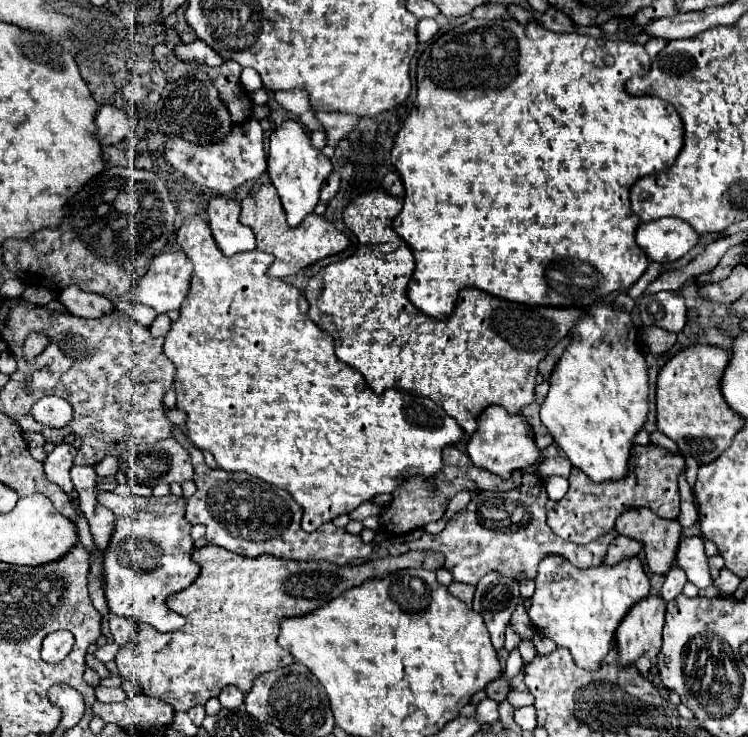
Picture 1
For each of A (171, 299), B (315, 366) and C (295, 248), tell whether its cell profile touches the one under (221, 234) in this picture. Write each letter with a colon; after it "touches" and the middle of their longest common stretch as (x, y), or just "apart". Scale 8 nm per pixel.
A: apart
B: touches (219, 248)
C: touches (246, 225)

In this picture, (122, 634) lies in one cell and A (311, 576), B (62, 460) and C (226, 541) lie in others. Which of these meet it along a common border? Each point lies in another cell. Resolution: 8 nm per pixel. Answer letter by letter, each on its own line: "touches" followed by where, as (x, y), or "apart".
A: touches (134, 637)
B: apart
C: apart

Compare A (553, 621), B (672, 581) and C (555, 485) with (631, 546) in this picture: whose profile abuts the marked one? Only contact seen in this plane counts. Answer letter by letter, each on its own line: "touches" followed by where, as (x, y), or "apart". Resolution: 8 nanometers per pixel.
A: touches (620, 561)
B: apart
C: apart

